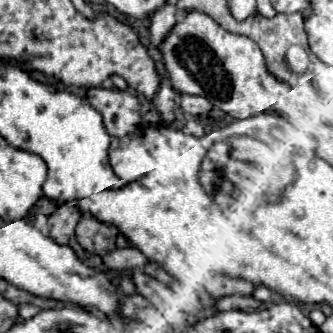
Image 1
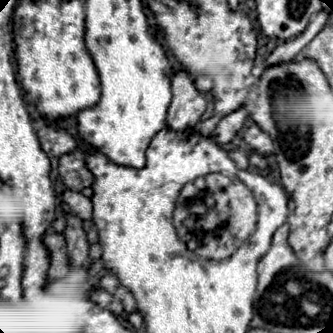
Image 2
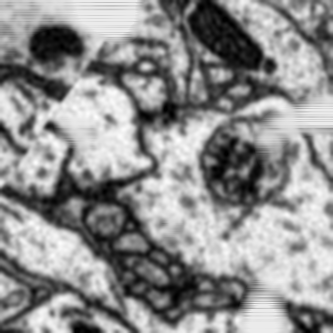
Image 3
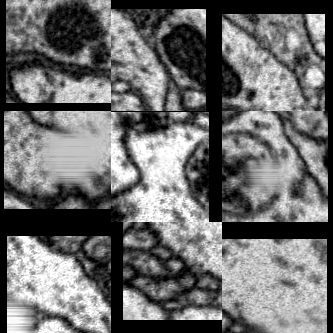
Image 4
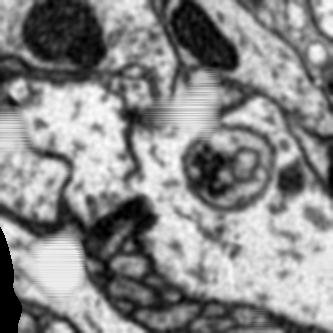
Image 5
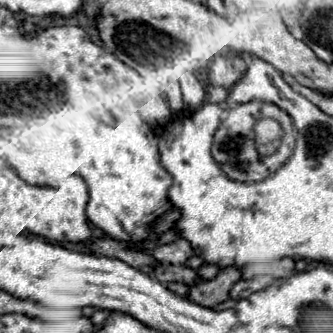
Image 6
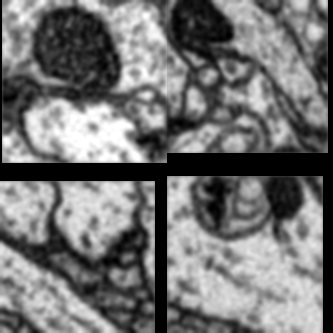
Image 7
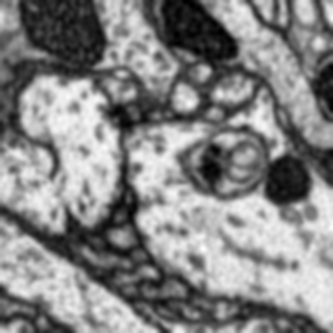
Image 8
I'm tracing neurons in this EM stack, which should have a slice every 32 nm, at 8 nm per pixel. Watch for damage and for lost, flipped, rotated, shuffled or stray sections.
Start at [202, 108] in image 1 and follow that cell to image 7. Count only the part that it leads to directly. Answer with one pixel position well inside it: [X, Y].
[206, 77]

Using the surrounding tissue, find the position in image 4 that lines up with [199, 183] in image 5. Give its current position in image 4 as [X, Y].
[198, 188]

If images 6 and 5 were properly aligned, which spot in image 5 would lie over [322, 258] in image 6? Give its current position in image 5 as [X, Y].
[285, 318]

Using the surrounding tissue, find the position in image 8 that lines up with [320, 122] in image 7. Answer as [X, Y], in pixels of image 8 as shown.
[318, 137]

